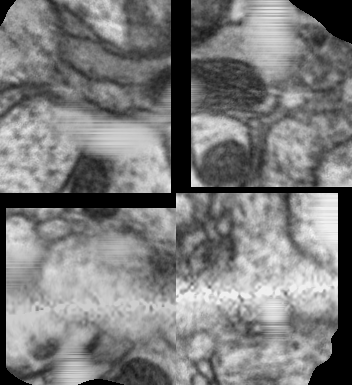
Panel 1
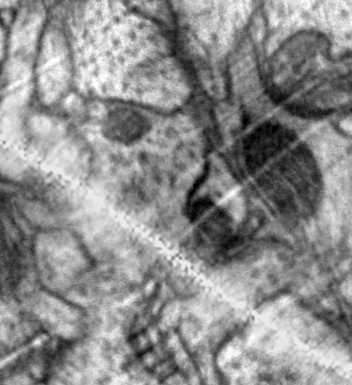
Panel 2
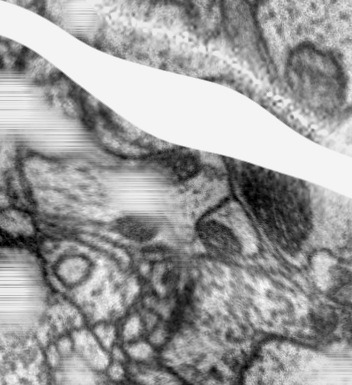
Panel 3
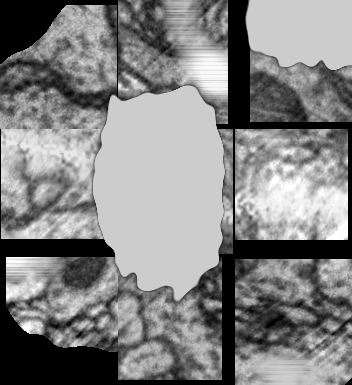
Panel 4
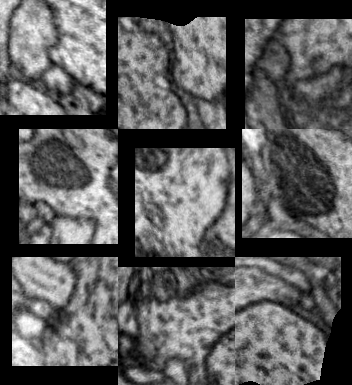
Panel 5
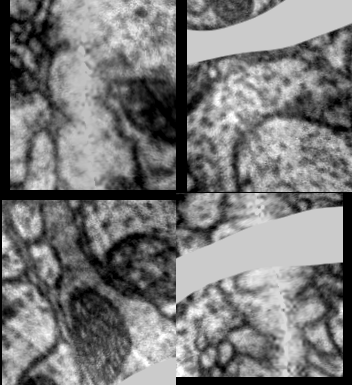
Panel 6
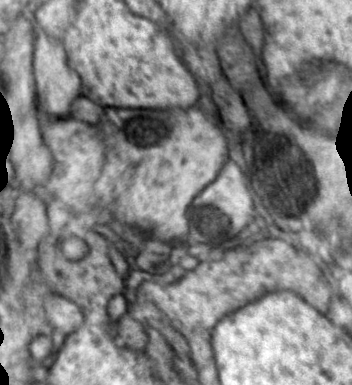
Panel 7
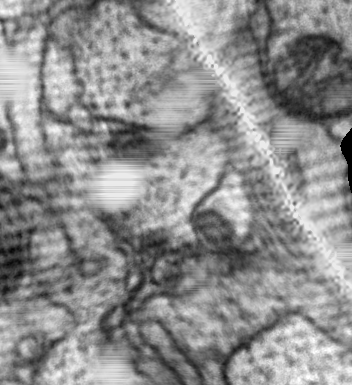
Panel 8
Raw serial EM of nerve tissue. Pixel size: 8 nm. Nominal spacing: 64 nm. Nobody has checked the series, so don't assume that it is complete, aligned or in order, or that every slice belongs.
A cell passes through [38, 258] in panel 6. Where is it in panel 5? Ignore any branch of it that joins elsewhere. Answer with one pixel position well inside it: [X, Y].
[251, 129]

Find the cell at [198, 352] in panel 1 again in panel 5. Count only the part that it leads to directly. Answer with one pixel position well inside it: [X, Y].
[42, 280]

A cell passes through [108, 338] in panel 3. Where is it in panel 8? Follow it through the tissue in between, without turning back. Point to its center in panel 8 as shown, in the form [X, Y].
[117, 315]

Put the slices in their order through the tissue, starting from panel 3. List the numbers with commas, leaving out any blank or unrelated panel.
3, 6, 1, 7, 8, 2, 4, 5

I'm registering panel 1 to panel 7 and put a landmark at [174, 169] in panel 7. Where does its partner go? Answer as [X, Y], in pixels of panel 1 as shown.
[136, 183]

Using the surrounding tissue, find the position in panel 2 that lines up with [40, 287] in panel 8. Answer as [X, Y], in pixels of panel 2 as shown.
[49, 283]

